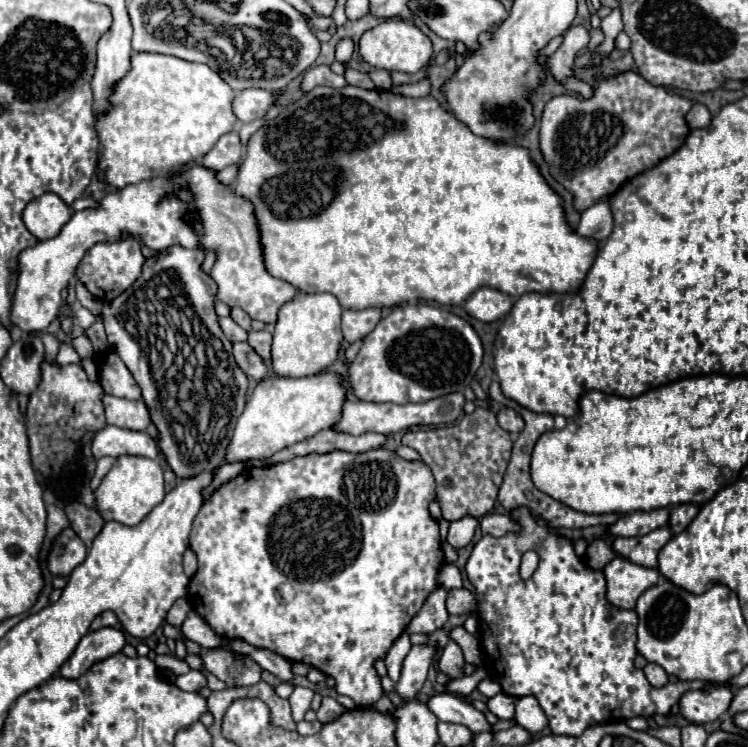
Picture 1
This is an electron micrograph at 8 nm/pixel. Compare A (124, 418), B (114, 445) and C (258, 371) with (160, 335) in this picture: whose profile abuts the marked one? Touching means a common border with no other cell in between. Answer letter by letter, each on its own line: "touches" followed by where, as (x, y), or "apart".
A: touches (148, 411)
B: touches (158, 448)
C: touches (239, 365)

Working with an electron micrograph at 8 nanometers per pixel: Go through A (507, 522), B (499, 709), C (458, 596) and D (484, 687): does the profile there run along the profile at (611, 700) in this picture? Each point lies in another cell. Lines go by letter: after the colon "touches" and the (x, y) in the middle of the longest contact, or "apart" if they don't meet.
A: touches (509, 531)
B: touches (507, 694)
C: touches (476, 601)
D: touches (497, 681)

